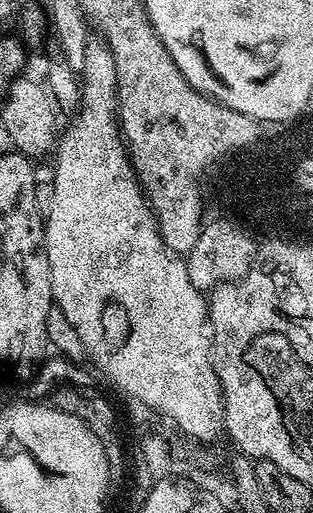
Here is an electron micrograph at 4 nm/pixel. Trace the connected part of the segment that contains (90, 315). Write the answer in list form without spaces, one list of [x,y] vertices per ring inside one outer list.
[[[92,36],[84,47],[80,73],[85,79],[86,95],[77,107],[78,115],[56,143],[50,207],[44,210],[44,249],[50,265],[53,305],[68,316],[80,340],[84,340],[87,359],[98,365],[99,372],[116,389],[171,418],[190,437],[214,442],[223,437],[226,417],[222,389],[210,359],[208,298],[192,284],[187,263],[164,244],[154,210],[130,162],[118,121],[118,77],[110,45],[103,37]]]

